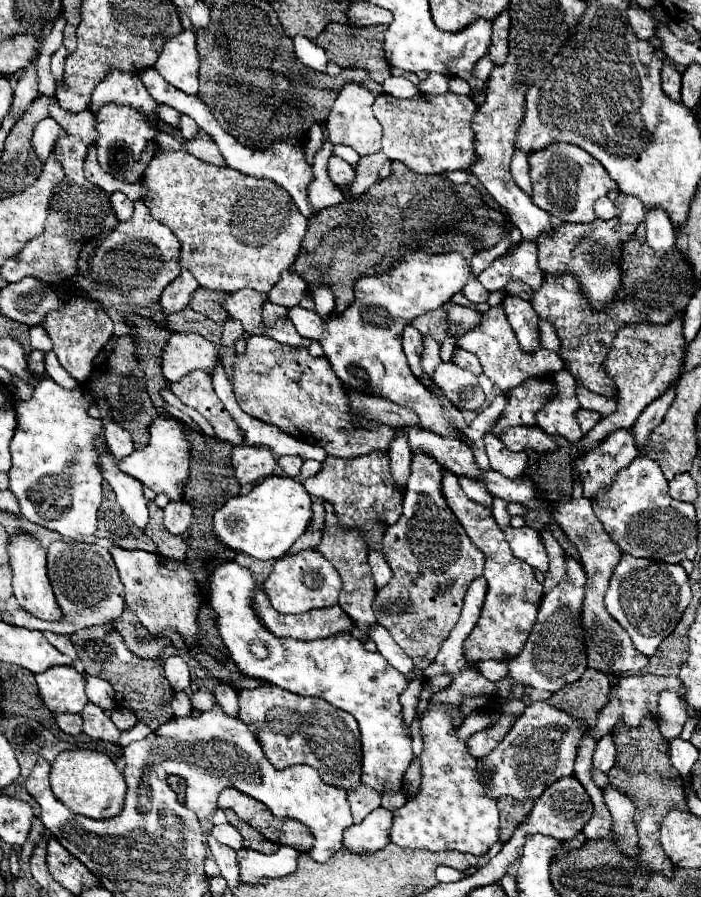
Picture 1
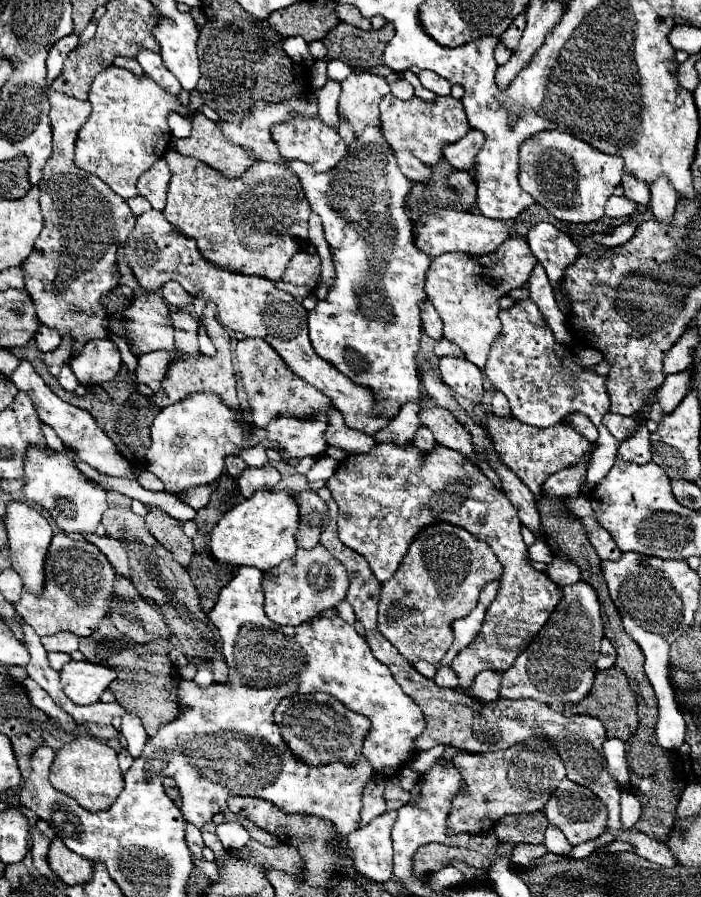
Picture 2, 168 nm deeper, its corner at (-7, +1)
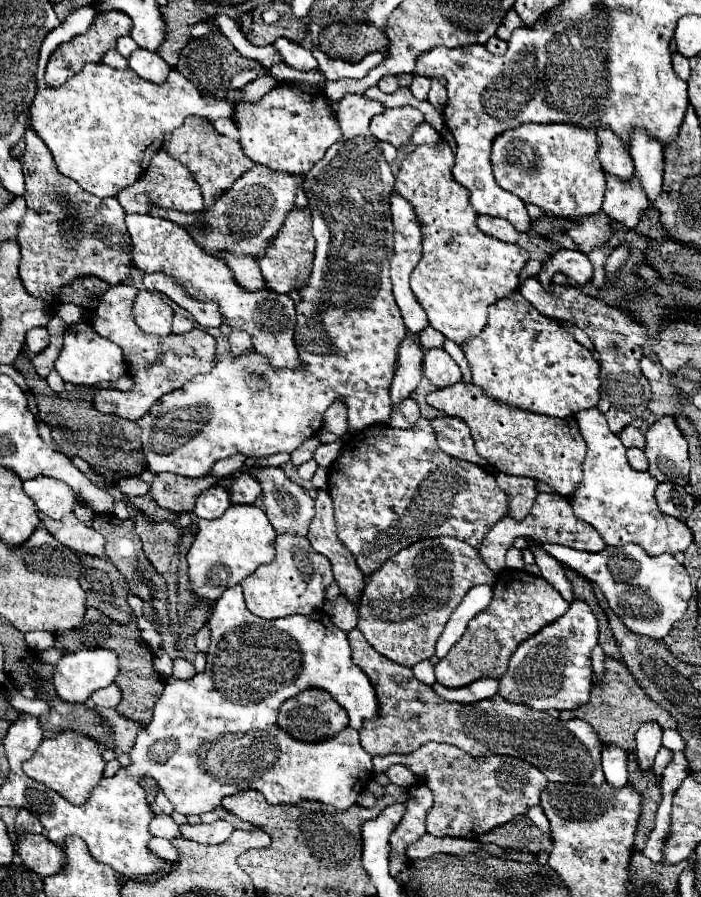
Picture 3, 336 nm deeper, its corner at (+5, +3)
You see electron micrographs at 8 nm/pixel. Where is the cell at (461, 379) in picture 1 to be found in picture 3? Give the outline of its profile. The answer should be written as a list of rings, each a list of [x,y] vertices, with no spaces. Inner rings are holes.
[[[429,349],[425,353],[423,373],[437,389],[451,387],[461,381],[461,369],[445,349]]]

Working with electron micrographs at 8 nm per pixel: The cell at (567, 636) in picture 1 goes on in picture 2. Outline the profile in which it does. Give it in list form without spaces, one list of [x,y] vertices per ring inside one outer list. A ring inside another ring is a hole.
[[[585,581],[563,587],[563,599],[549,621],[541,627],[529,647],[515,659],[513,667],[501,675],[501,697],[535,699],[545,705],[579,703],[593,687],[597,673],[595,663],[603,637],[601,607],[593,587]]]

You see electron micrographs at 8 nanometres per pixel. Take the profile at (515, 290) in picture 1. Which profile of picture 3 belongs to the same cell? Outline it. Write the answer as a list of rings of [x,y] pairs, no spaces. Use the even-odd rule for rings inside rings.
[[[443,141],[443,145],[439,147],[415,147],[413,153],[405,155],[399,167],[395,191],[415,207],[415,213],[423,225],[423,257],[411,273],[411,291],[415,293],[421,307],[425,307],[429,325],[463,349],[469,339],[477,337],[481,329],[485,329],[489,305],[499,301],[501,297],[511,295],[519,287],[519,273],[529,261],[529,255],[523,247],[515,243],[503,243],[477,229],[477,213],[473,213],[473,207],[469,205],[469,193],[461,183],[453,179],[451,167],[453,153],[447,141]]]

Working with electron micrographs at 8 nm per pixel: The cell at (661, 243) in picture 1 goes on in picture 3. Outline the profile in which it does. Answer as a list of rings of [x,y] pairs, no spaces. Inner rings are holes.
[[[635,131],[629,141],[629,153],[635,161],[637,179],[641,181],[641,187],[647,193],[647,199],[653,203],[663,191],[661,189],[663,169],[665,169],[663,147],[659,141],[649,139],[649,135]]]

